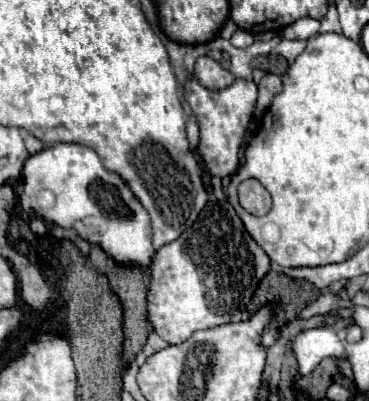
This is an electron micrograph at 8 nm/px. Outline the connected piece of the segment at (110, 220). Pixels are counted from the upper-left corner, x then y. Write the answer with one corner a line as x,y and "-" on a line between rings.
82,144
48,146
26,160
22,176
24,192
20,204
26,212
30,208
50,224
72,228
78,238
98,244
118,264
148,270
156,252
152,246
150,216
130,186
116,172
106,170
92,148

